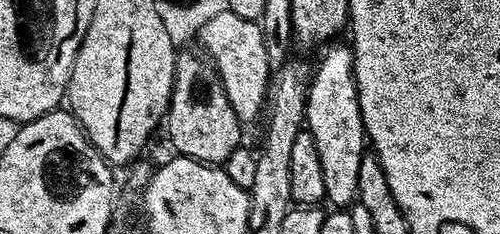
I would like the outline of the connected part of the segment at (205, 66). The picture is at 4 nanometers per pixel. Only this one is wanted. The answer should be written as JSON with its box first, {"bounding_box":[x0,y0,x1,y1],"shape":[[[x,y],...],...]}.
{"bounding_box":[167,51,243,166],"shape":[[[181,51],[177,55],[177,66],[173,76],[173,94],[169,100],[167,114],[169,141],[177,148],[174,150],[182,157],[204,161],[207,165],[220,166],[242,144],[241,129],[243,129],[243,125],[238,121],[237,113],[234,111],[232,103],[227,99],[221,76],[217,74],[216,68],[200,52],[198,53]]]}

